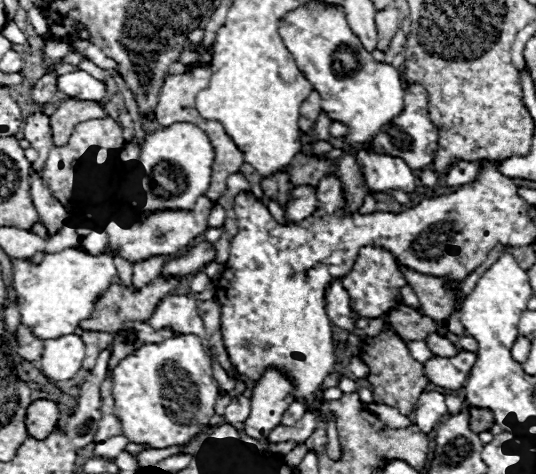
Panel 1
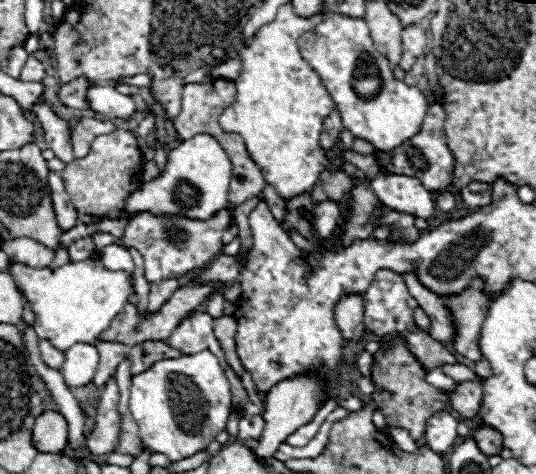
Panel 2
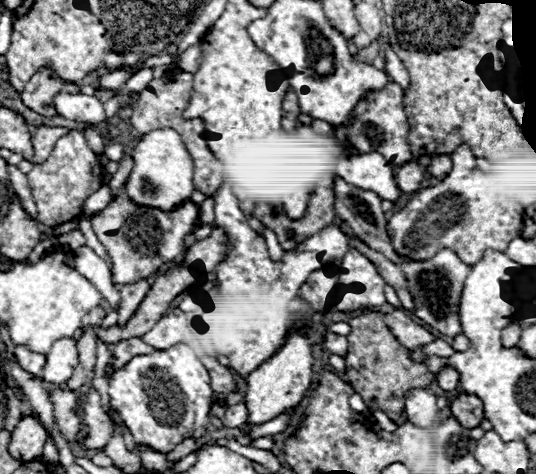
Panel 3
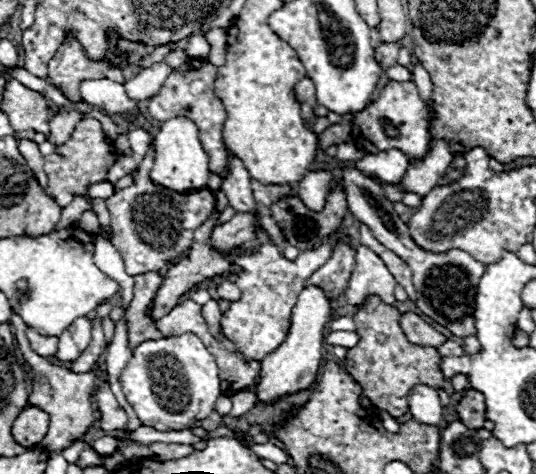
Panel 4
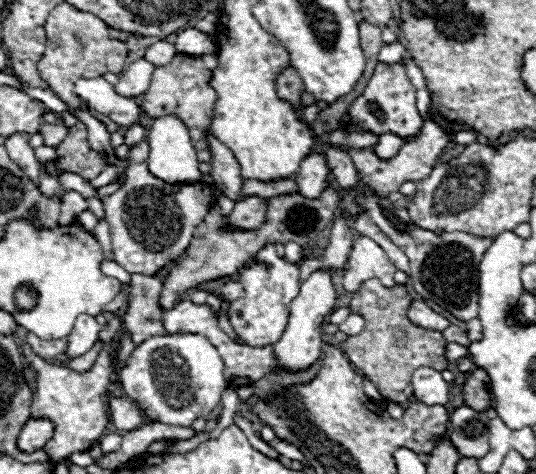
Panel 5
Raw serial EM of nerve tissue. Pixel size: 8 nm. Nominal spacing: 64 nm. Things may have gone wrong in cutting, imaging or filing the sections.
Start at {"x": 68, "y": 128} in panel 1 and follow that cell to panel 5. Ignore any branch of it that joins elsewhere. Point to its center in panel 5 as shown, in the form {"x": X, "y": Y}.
{"x": 53, "y": 134}

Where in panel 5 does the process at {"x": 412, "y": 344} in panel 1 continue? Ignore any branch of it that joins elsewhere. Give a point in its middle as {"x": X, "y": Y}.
{"x": 535, "y": 378}

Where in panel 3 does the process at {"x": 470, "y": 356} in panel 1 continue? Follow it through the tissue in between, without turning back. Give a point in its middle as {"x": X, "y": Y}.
{"x": 448, "y": 378}

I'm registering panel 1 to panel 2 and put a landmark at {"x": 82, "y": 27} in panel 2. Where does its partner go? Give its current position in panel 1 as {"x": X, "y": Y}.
{"x": 58, "y": 14}

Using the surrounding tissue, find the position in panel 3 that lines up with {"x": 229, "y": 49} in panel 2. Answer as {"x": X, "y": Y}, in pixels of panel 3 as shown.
{"x": 182, "y": 42}

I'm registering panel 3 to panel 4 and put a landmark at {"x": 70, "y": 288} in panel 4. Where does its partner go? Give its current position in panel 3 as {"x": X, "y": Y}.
{"x": 58, "y": 304}

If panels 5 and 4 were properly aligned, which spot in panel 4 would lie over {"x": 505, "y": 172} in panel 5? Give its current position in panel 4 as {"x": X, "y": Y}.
{"x": 510, "y": 192}

